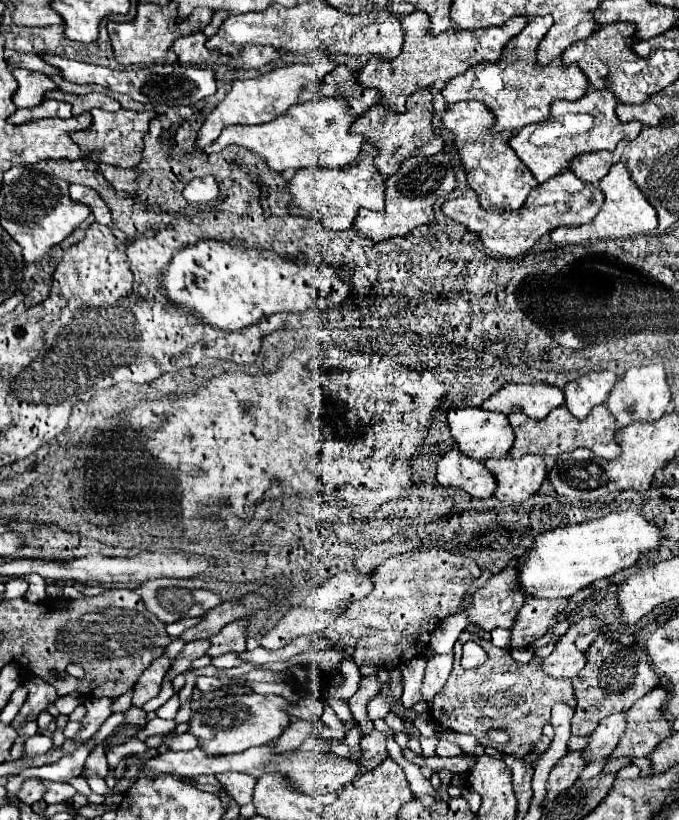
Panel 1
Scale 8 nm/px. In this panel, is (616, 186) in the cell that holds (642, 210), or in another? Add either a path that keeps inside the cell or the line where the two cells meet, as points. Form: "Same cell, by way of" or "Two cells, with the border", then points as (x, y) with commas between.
Same cell, by way of (628, 201)

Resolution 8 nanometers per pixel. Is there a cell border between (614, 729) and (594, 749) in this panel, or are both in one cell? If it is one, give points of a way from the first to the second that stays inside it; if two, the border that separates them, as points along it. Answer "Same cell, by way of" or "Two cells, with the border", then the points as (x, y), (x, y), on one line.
Same cell, by way of (602, 736)

